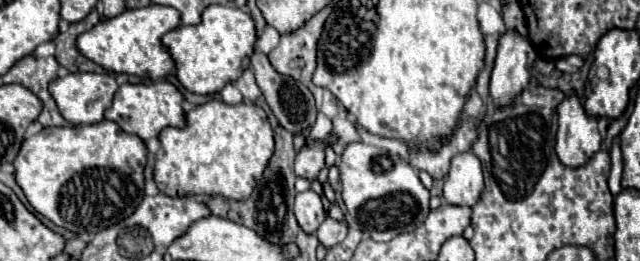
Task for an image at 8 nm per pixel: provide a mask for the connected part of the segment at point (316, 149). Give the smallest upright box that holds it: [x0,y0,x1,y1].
[295,140,325,180]

